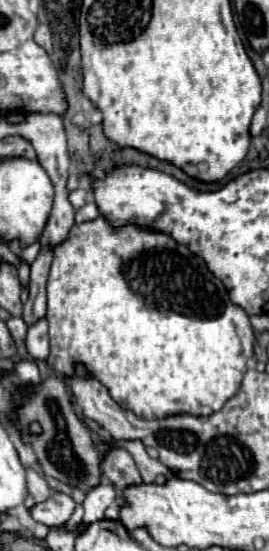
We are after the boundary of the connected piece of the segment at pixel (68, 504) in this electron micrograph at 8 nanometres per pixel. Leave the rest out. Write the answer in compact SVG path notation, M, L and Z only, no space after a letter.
M51 491L51 499L47 499L47 503L37 503L35 507L29 509L29 513L35 521L53 527L67 523L73 509L75 509L75 501L67 493Z

